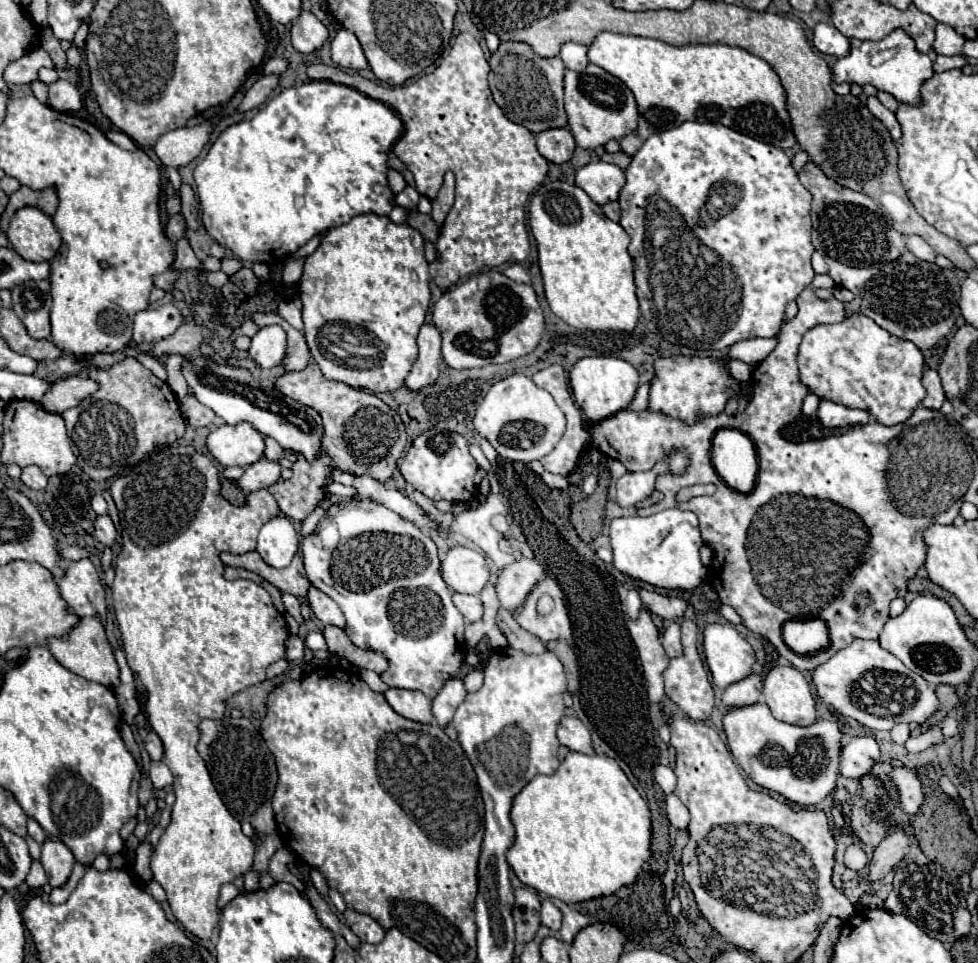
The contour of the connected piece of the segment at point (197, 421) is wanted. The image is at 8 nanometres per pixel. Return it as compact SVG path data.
M185 395L181 399L181 413L187 419L187 423L195 425L195 427L207 427L213 421L217 421L215 413L209 407L201 405L193 395Z

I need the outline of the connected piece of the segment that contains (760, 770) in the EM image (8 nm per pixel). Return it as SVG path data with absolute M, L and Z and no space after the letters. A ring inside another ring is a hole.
M755 703L741 709L729 709L723 717L723 727L735 761L759 787L771 789L801 807L817 805L833 793L843 747L843 733L837 721L819 719L809 727L789 725L775 719L765 703ZM805 739L807 751L803 749Z

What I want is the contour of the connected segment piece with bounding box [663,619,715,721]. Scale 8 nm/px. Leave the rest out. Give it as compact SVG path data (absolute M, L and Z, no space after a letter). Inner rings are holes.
M687 619L683 621L683 653L681 657L673 657L669 659L667 669L663 671L663 679L665 679L665 693L669 699L673 699L693 721L705 721L711 717L713 711L713 703L715 703L715 695L713 695L713 687L707 679L707 671L701 663L699 651L697 651L697 637L699 637L699 627L695 621Z

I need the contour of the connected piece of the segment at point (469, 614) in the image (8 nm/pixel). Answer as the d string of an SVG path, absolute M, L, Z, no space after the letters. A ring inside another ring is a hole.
M453 593L453 603L457 605L457 609L463 613L463 617L467 621L479 621L483 615L483 603L477 595L461 595L461 593Z

